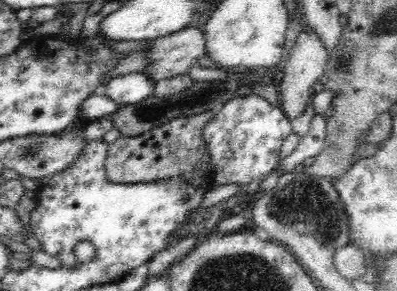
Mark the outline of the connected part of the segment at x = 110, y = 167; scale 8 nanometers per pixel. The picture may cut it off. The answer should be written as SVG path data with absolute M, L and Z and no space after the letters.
M210 111L200 115L178 115L160 126L136 136L120 136L106 151L105 175L111 183L136 185L156 183L164 179L185 177L189 185L200 187L209 172L209 155L203 140L203 127L214 115Z

